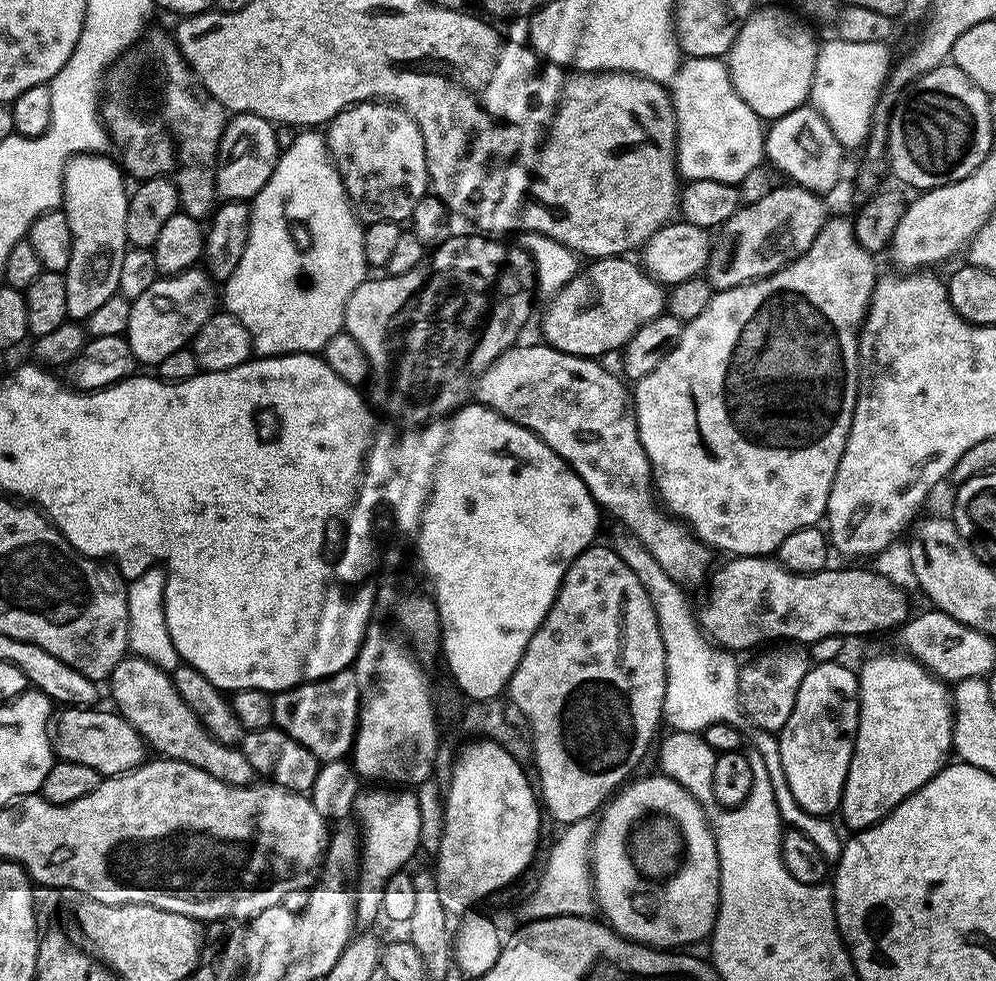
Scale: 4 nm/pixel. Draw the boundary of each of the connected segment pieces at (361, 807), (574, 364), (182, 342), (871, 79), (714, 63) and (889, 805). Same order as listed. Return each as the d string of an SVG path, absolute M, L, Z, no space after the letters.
M372 786L361 791L354 805L355 819L360 819L358 831L362 837L358 865L356 894L356 918L361 925L372 926L381 919L382 890L395 872L401 871L412 860L420 844L420 831L424 828L424 816L416 801L415 791L393 790L388 786Z
M543 342L523 344L507 348L501 356L494 358L494 362L490 362L490 366L486 366L481 376L476 377L475 403L493 408L499 416L521 424L539 440L546 442L554 454L558 454L580 475L601 509L605 513L613 512L628 527L625 529L636 536L646 550L650 550L654 562L658 562L658 566L662 566L670 578L682 586L703 585L713 567L713 553L707 544L700 543L692 535L692 529L687 524L677 520L658 503L652 482L652 467L638 438L636 406L629 385L610 369L603 368L599 359L571 356Z
M203 267L187 268L176 276L160 276L140 297L132 301L126 339L137 365L159 366L174 350L189 347L192 337L218 308L218 288Z
M831 39L820 44L810 104L820 111L822 118L826 118L840 145L845 150L852 150L859 144L861 147L867 139L868 131L872 128L872 115L876 113L877 103L885 91L894 59L888 53L887 43Z
M715 56L685 59L670 85L670 95L676 111L676 170L685 181L710 179L736 186L740 184L739 180L746 179L760 163L765 163L765 125L738 94L732 84L728 65L723 59Z
M884 652L881 656L872 656L865 662L861 668L858 668L858 679L860 681L860 721L858 722L858 730L856 731L856 749L852 752L852 761L850 762L850 770L846 774L846 782L844 783L844 793L840 799L840 807L838 816L841 816L846 823L852 827L852 830L863 830L877 824L878 821L884 819L889 812L894 811L901 802L910 794L914 794L922 786L926 786L926 782L930 782L930 778L934 778L940 773L941 768L945 767L946 761L949 759L950 753L953 751L952 746L952 697L950 688L945 681L937 680L932 673L920 665L917 660L913 660L907 654L899 654L895 656L892 652Z

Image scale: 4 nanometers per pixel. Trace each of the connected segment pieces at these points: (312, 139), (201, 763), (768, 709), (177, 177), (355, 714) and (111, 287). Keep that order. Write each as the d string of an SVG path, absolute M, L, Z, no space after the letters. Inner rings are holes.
M297 131L292 145L279 153L276 169L266 182L266 186L262 186L262 190L251 201L250 207L252 210L250 238L246 242L245 252L242 253L242 262L238 262L232 276L223 281L223 307L234 318L238 318L238 322L242 322L242 326L246 326L246 330L252 339L252 351L257 357L293 356L296 352L323 353L326 342L330 342L330 338L334 338L334 334L338 334L343 329L344 307L350 298L350 294L366 279L366 273L364 273L366 265L362 254L362 238L364 237L365 225L356 219L356 213L352 210L352 203L348 201L342 178L338 174L335 164L332 163L331 154L328 153L328 141L323 131Z
M125 655L118 666L114 666L111 684L115 711L138 730L149 749L157 748L161 757L198 766L198 770L206 770L206 774L230 786L246 786L257 779L254 766L246 762L239 747L218 742L214 734L207 732L194 710L182 702L182 694L178 694L171 675L154 666L154 662L146 662L141 656Z
M780 642L764 651L768 650L749 664L740 664L738 694L747 723L761 732L778 734L786 726L790 710L794 710L794 698L798 698L798 686L802 686L802 678L808 673L810 657L809 649L795 642Z
M145 31L144 35L108 69L102 85L106 99L102 104L102 119L111 143L120 151L119 163L133 181L139 182L167 176L176 185L180 208L190 218L204 222L218 207L216 195L216 159L220 153L220 139L228 125L229 113L219 102L209 97L199 78L186 62L171 35Z
M343 668L342 671L327 676L324 680L314 680L275 693L272 696L272 705L274 706L273 725L290 734L294 742L302 742L302 746L306 746L306 750L310 750L321 762L343 760L351 753L352 743L356 740L356 723L360 721L360 691L358 678L352 668Z
M84 152L73 156L64 168L64 202L62 211L70 222L72 235L72 253L70 266L64 273L66 282L66 310L69 317L86 318L106 302L106 298L117 295L120 283L118 274L122 274L122 258L128 251L128 235L126 234L126 210L128 209L129 189L124 189L125 173L121 165L108 154Z

